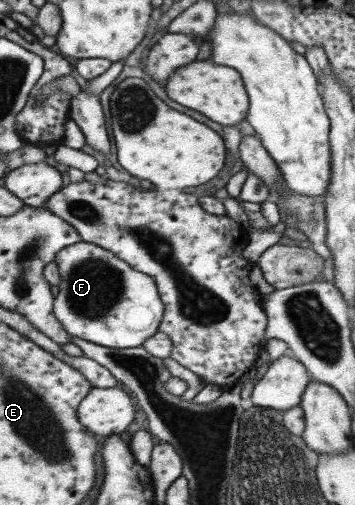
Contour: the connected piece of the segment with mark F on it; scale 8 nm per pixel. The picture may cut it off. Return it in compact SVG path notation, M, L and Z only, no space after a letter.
M82 240L59 249L53 262L60 275L58 293L53 298L53 315L70 336L109 349L131 349L141 347L148 337L158 332L164 307L148 275L136 271L112 252Z

